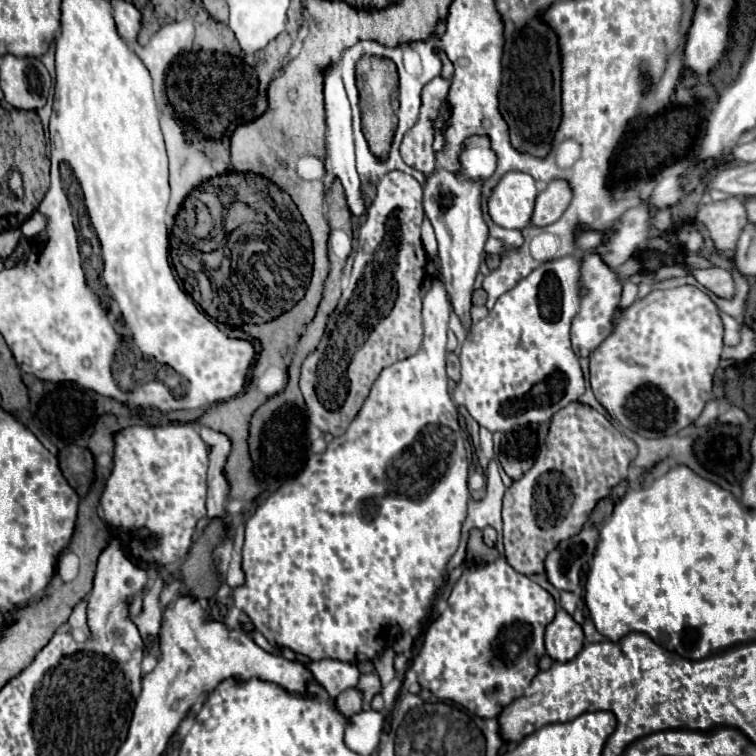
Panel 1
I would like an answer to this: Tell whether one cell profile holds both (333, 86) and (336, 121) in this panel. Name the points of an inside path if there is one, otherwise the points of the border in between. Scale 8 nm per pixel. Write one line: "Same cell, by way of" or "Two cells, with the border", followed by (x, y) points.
Same cell, by way of (337, 104)

